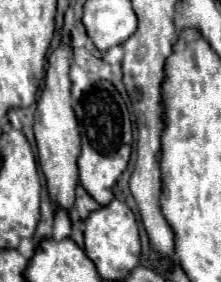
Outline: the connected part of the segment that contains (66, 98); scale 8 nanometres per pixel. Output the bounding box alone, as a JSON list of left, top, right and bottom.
[35,36,81,210]

